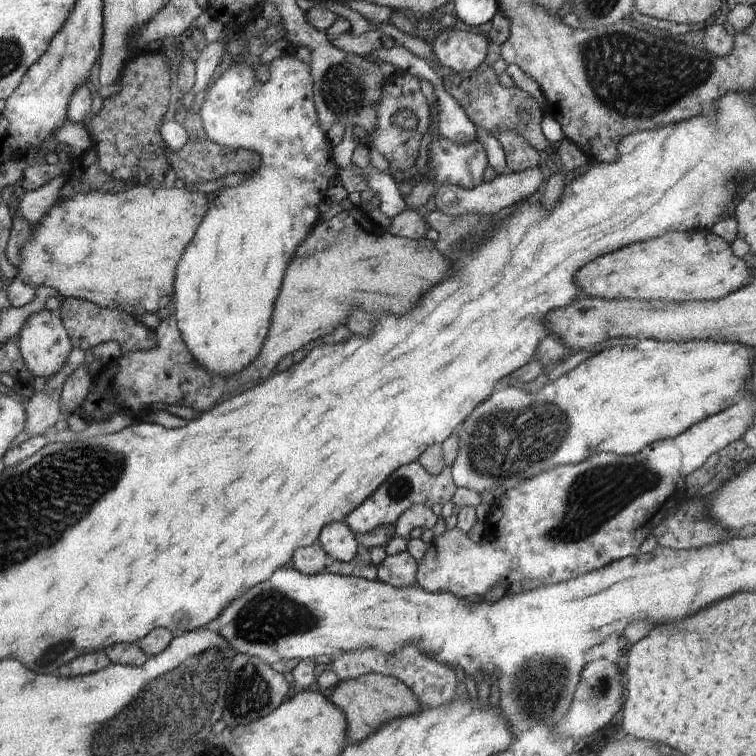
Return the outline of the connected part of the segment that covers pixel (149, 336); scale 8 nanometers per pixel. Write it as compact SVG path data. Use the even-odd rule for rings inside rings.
M66 297L57 311L72 344L80 350L94 348L104 342L116 342L120 345L122 354L156 348L156 336L152 329L136 320L136 317L126 314L123 310L101 307L96 303L78 297Z

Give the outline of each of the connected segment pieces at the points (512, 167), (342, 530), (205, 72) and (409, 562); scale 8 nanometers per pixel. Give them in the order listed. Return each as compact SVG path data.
M496 130L491 134L500 142L507 162L506 174L538 168L539 151L532 148L522 136L510 130Z
M343 521L327 524L318 536L322 550L331 560L350 562L357 554L358 541Z
M222 42L210 43L200 47L201 54L195 62L194 84L192 94L196 96L199 92L207 91L212 75L216 72L222 56L224 56L224 44Z
M406 550L387 556L377 566L377 580L396 588L408 588L417 584L417 570L417 560L414 560Z

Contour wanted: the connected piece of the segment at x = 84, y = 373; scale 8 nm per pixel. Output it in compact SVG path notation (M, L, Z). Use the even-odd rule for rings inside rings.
M80 366L64 384L59 400L59 410L66 410L67 416L76 412L89 393L93 378L88 366Z

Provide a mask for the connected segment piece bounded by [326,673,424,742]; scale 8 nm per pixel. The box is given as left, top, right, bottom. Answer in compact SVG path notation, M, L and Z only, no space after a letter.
M370 673L358 678L339 681L336 688L326 695L336 708L344 712L346 736L350 742L362 742L368 734L372 734L372 730L376 730L382 722L388 722L390 718L402 718L402 716L418 714L420 710L424 710L416 694L404 682L380 673Z

